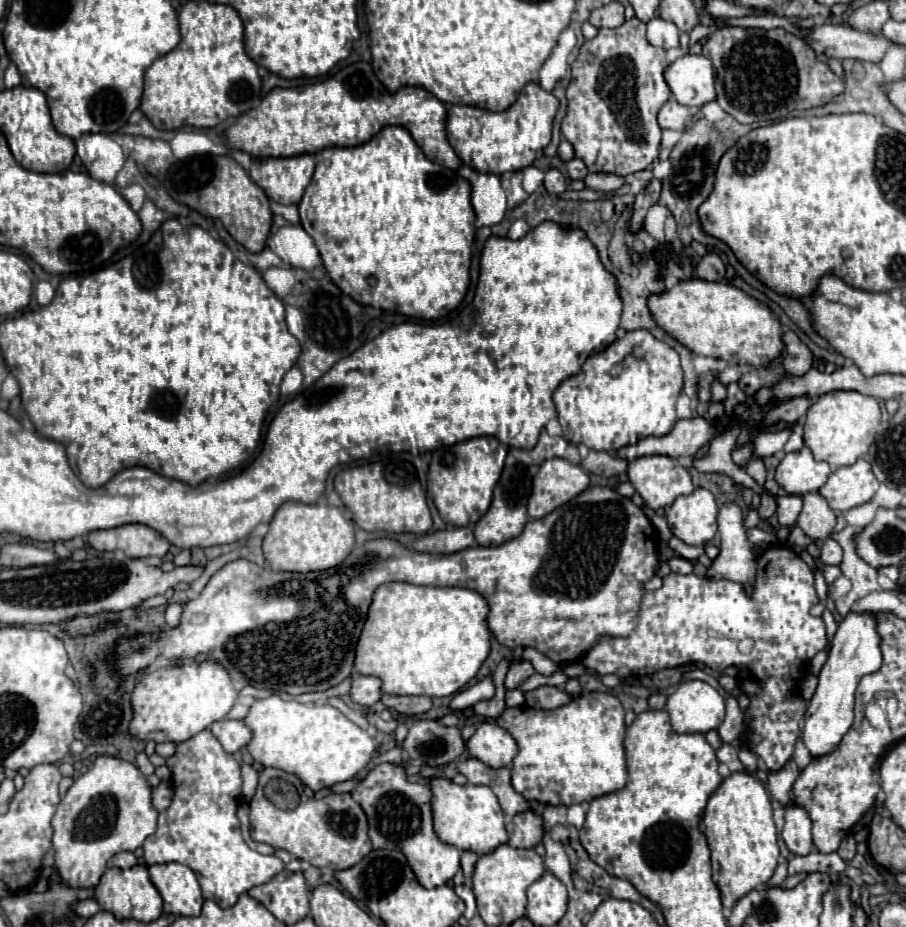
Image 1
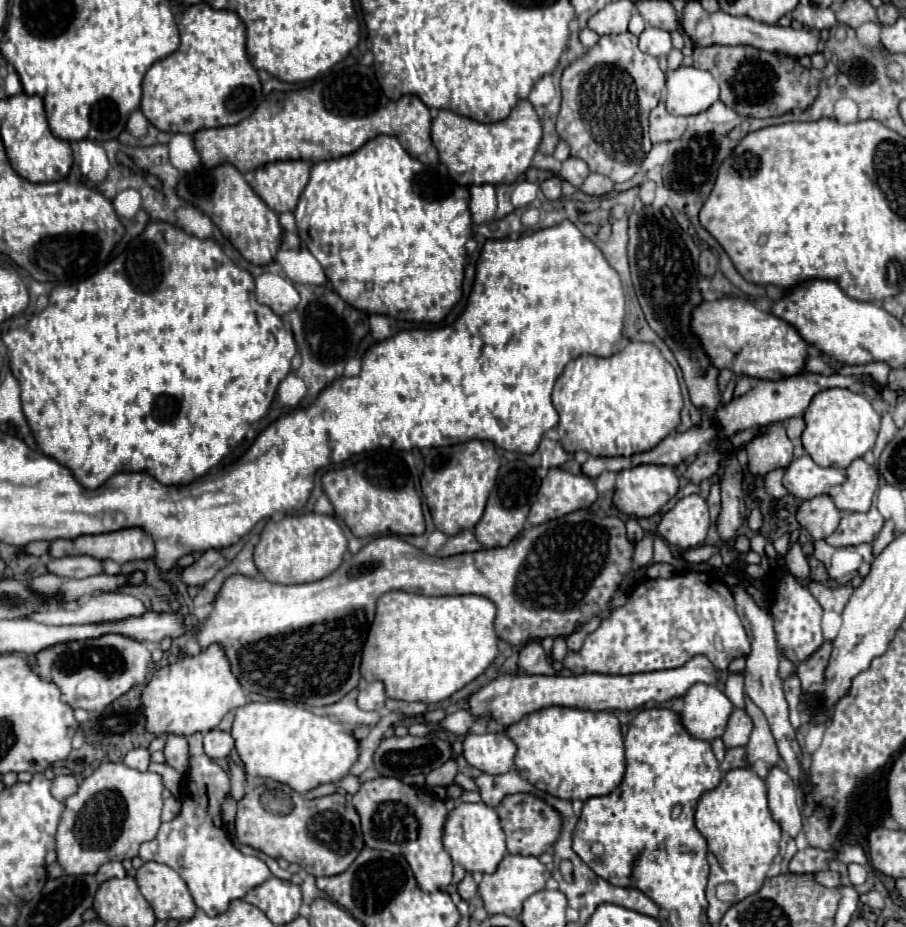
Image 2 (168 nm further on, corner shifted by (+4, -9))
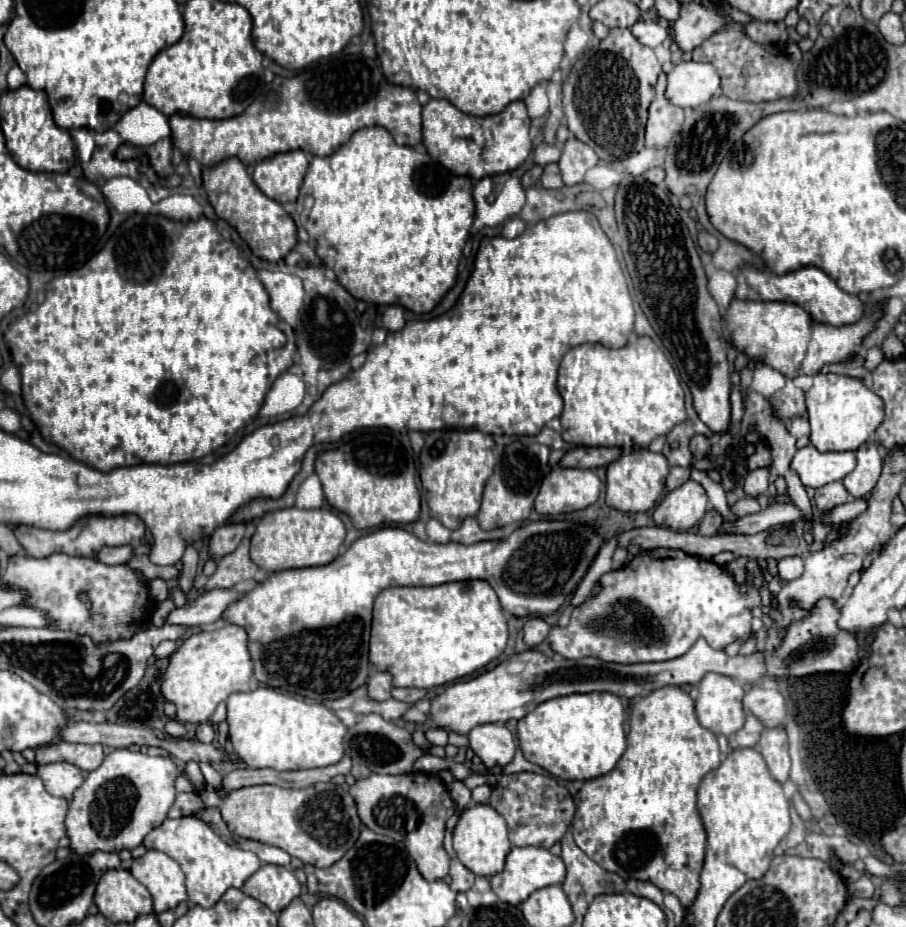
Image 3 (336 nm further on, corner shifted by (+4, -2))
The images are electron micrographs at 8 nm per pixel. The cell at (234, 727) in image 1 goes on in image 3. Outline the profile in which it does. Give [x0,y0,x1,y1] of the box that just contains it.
[195,722,215,744]

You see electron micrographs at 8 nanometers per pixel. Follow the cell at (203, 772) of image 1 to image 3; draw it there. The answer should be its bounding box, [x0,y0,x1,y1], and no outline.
[143,816,259,906]

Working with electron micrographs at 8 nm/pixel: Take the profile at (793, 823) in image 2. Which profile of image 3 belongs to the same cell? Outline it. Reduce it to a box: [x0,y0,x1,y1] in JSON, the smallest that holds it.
[759,726,791,784]

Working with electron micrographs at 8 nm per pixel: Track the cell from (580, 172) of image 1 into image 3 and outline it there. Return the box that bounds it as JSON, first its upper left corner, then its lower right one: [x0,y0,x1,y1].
[559,134,599,186]

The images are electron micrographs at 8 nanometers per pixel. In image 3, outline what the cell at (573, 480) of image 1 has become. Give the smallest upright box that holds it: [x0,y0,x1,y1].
[535,468,601,516]

